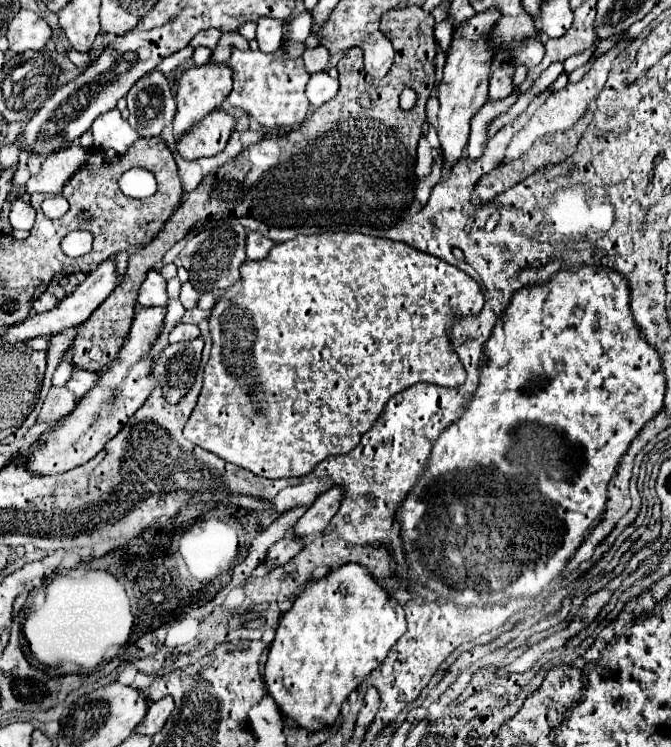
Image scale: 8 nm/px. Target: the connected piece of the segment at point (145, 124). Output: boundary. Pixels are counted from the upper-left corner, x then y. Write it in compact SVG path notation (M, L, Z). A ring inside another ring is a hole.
M163 73L141 77L127 93L129 125L139 137L157 137L175 117L175 97Z

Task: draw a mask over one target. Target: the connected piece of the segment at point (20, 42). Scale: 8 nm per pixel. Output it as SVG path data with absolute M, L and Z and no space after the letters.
M21 9L15 15L15 19L9 23L9 31L7 31L9 49L13 53L23 53L27 49L41 51L43 47L47 47L51 35L53 31L43 17L39 17L29 9Z

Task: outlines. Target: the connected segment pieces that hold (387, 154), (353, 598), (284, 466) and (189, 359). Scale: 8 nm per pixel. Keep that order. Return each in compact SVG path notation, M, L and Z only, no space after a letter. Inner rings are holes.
M409 5L403 9L393 9L387 11L381 17L381 33L393 43L395 49L395 61L389 73L383 79L373 79L367 75L363 69L363 51L361 49L351 49L339 63L339 95L327 101L323 107L317 107L313 115L303 121L299 129L289 131L285 137L269 137L269 141L259 141L255 145L255 159L249 149L245 149L241 155L235 157L235 163L229 163L229 171L217 171L207 175L195 191L191 191L181 207L171 215L159 237L151 241L151 245L139 249L129 257L127 271L123 275L123 281L119 287L91 313L91 317L77 327L77 339L75 339L75 353L73 361L77 367L83 367L87 371L101 371L103 367L111 365L121 347L123 341L131 329L133 321L133 307L137 299L137 289L147 275L149 269L155 267L163 259L163 255L177 243L181 241L187 233L201 229L215 213L231 213L233 217L253 217L257 221L263 221L271 227L319 227L321 231L335 231L339 227L373 227L373 229L389 229L397 225L409 211L409 207L415 201L415 155L417 155L417 143L423 137L423 125L427 121L425 107L431 97L431 91L435 87L435 55L437 55L437 41L433 37L433 15L425 13L421 7ZM405 87L411 87L417 91L419 101L413 109L413 113L403 113L399 109L399 95ZM369 91L373 97L371 109L363 111L357 105L357 93ZM373 121L379 121L379 133Z
M347 563L323 579L309 583L305 593L299 595L293 607L281 617L263 669L267 693L273 697L279 711L293 719L299 727L307 731L323 731L325 727L333 727L349 693L359 689L365 677L369 677L369 673L383 663L403 633L405 613L401 605L393 597L387 599L387 591L375 583L365 567Z
M363 233L297 235L291 241L275 245L267 259L245 263L241 269L241 281L229 287L225 297L221 297L217 305L211 309L209 329L217 333L217 337L213 337L211 359L205 367L205 379L203 379L199 403L191 413L183 429L183 435L185 439L199 445L201 449L215 453L233 465L245 467L255 475L261 475L267 479L305 477L323 459L353 451L359 445L361 437L375 425L387 401L393 395L411 387L413 383L425 381L441 387L459 387L465 381L465 367L451 345L451 329L455 319L475 317L481 313L483 305L485 305L485 299L477 281L473 281L467 273L449 265L447 261L437 259L419 249L413 249L407 243L399 243L383 237L371 237Z
M193 339L185 343L169 345L153 363L153 377L157 379L159 387L167 403L177 405L191 389L195 381L197 367L201 363L203 339Z

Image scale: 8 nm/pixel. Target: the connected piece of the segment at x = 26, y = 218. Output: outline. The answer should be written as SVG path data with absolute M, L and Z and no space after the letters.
M17 199L11 207L11 213L9 213L9 221L13 225L13 229L31 229L33 223L35 223L35 209L31 207L29 201L21 201Z

